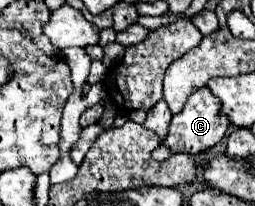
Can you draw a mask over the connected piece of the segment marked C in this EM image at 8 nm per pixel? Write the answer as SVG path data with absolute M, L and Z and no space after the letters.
M199 88L199 90L195 90L195 94L189 96L185 108L177 116L173 116L171 126L169 126L169 136L153 152L153 160L163 162L171 154L179 154L179 152L189 154L189 156L203 154L209 148L217 146L225 138L229 126L231 126L229 118L227 116L221 116L221 104L219 104L219 100L209 92L209 88Z

